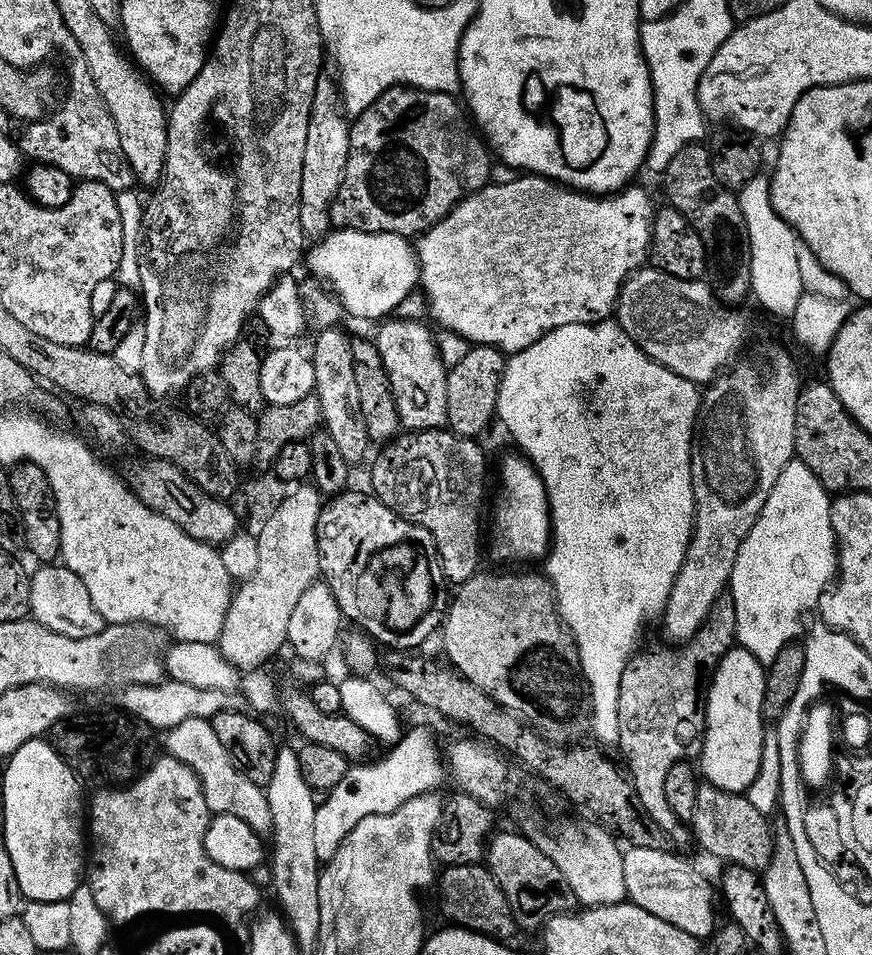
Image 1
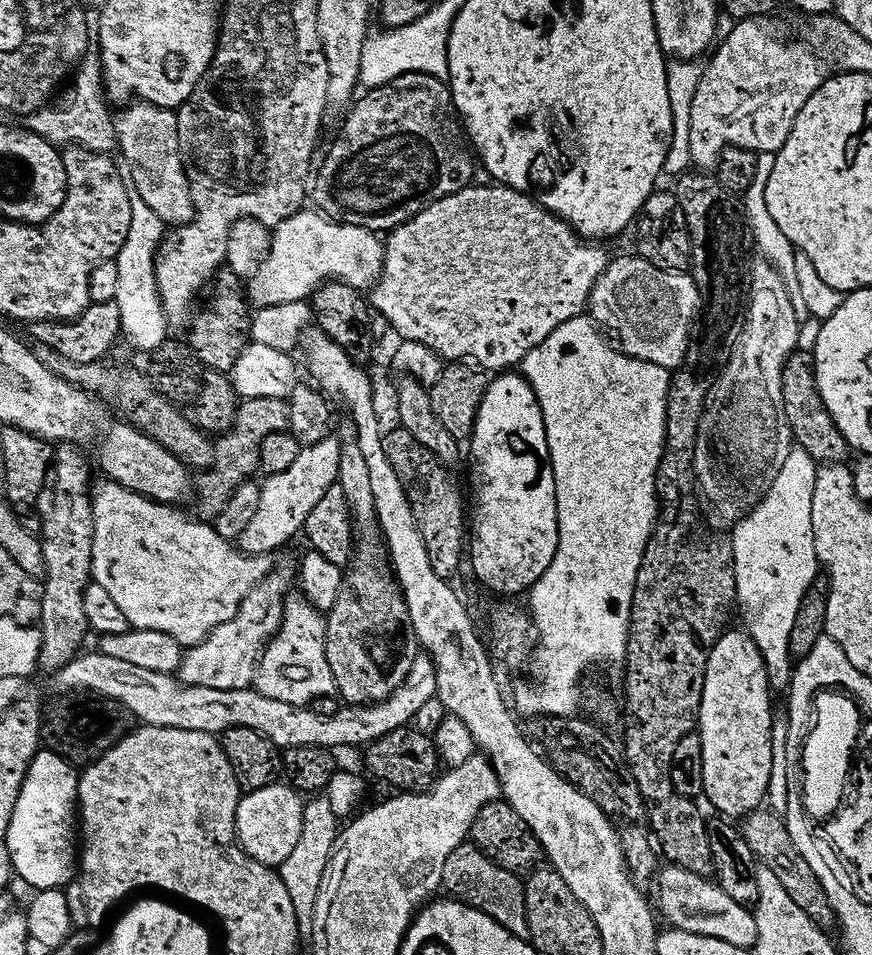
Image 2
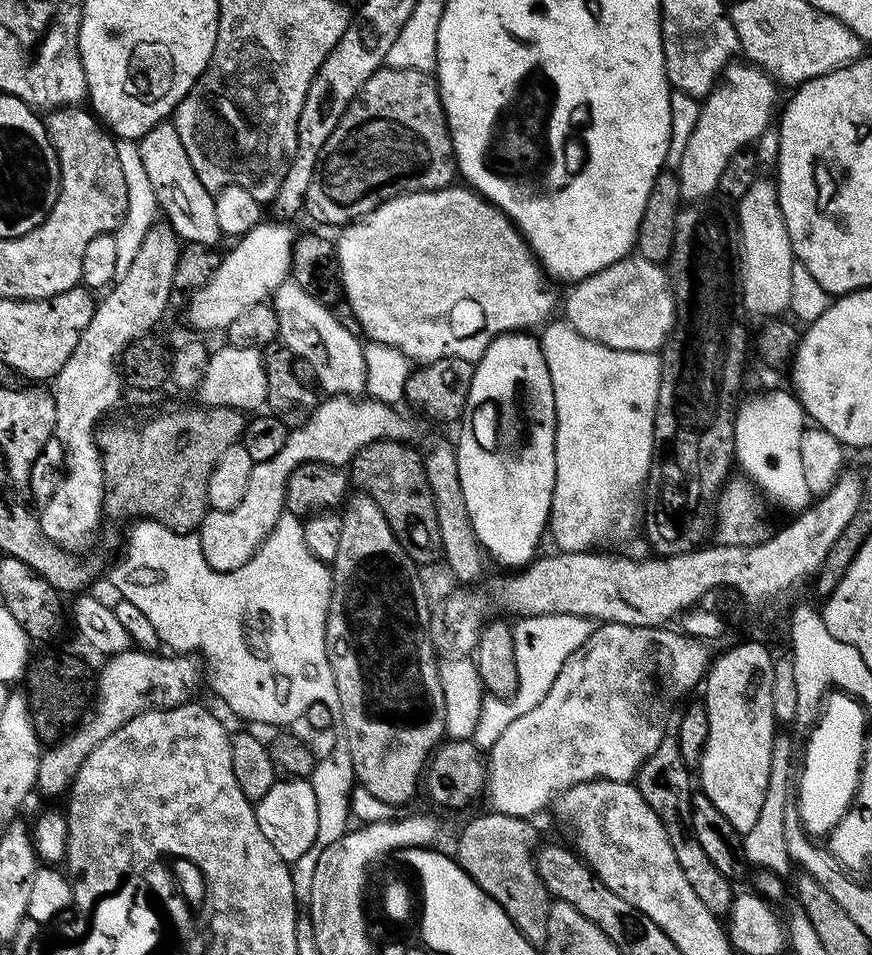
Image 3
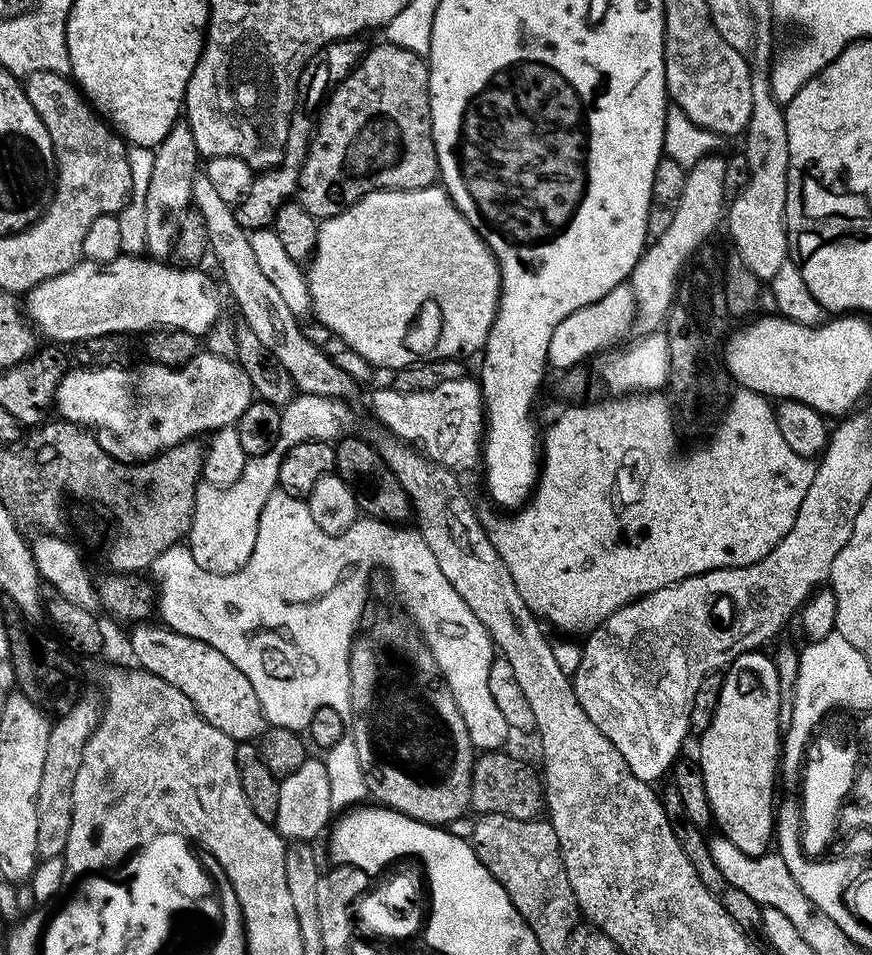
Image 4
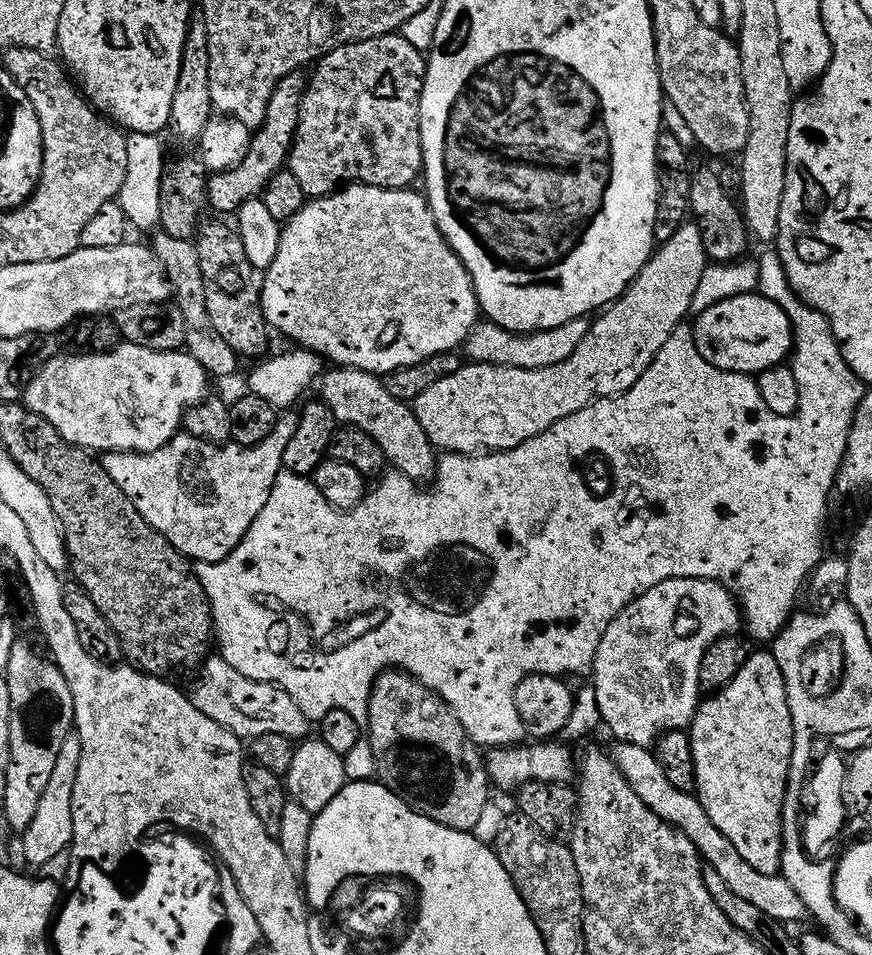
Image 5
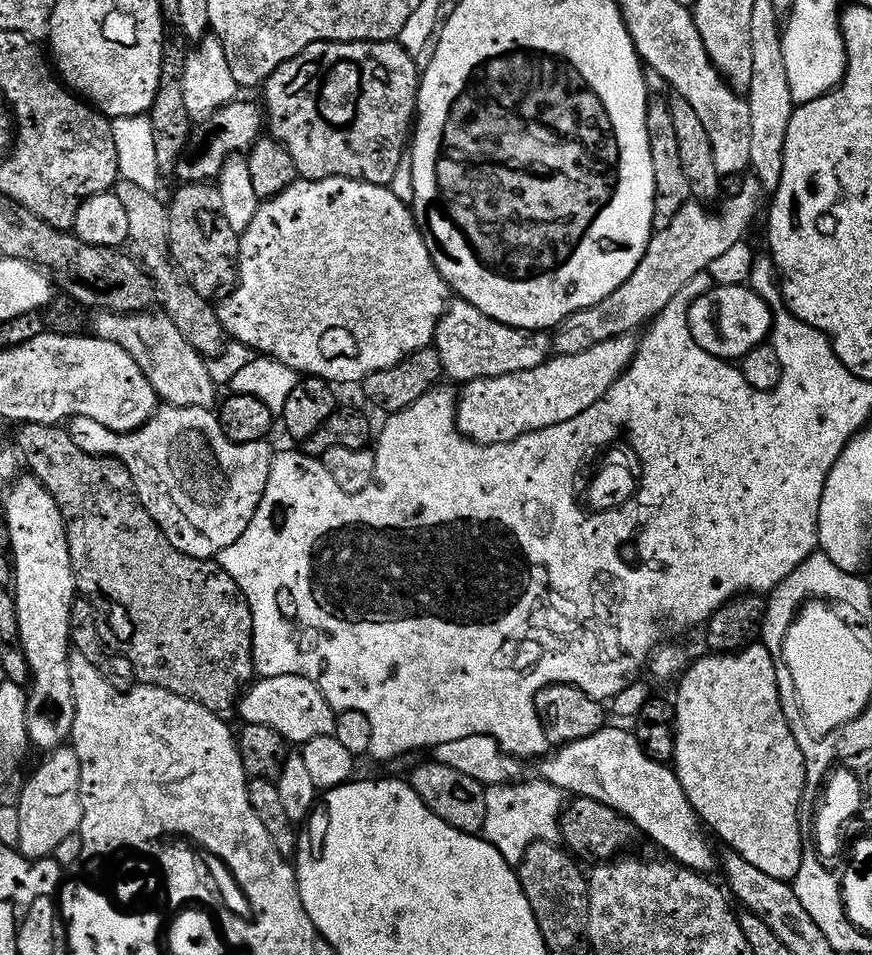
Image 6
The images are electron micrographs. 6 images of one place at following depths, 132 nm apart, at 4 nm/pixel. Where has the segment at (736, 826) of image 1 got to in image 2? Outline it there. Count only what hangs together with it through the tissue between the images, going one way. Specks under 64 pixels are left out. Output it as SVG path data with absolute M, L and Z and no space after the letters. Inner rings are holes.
M764 811L750 812L743 817L742 831L745 842L763 867L774 870L778 882L782 882L782 886L786 886L786 894L790 894L790 898L794 898L795 904L802 906L802 910L806 910L808 917L819 928L835 929L837 927L836 912L826 898L826 890L822 890L822 882L818 882L814 870L810 870L810 862L806 862L806 858L802 858L802 854L798 854L798 846L794 846L794 842L790 842L790 834L786 830L783 819L777 813L775 816L772 812Z

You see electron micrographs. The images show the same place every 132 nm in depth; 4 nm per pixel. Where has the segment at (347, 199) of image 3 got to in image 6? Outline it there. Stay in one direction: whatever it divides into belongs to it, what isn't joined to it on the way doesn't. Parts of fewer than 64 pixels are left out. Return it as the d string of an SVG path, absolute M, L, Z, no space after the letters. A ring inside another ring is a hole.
M395 39L391 40L319 40L310 42L294 58L282 62L278 70L274 70L267 76L262 85L264 100L262 99L262 111L266 117L266 128L272 139L277 140L290 154L290 158L296 167L297 177L305 180L317 180L318 178L350 178L351 180L364 180L367 184L391 185L394 178L394 170L398 170L398 162L406 159L406 149L410 144L410 133L414 128L416 115L416 89L420 86L420 72L418 64L413 56Z

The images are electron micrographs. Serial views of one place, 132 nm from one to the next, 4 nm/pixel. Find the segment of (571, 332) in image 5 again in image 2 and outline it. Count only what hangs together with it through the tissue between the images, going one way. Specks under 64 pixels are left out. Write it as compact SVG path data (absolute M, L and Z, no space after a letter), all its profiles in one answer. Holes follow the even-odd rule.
M629 254L609 259L608 265L594 282L588 295L587 315L591 323L608 337L620 351L646 362L654 362L663 368L674 370L686 354L688 336L692 333L693 323L698 315L700 295L696 283L687 271L671 272L662 270L641 256Z

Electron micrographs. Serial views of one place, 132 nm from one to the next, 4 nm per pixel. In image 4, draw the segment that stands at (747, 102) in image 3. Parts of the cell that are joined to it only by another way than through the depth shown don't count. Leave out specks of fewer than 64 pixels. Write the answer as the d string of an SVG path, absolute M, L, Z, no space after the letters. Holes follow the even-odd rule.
M713 154L707 156L706 158L702 158L702 162L698 162L694 165L694 167L687 169L688 177L686 178L686 186L682 186L682 202L678 202L678 210L674 214L674 219L670 221L670 226L666 229L666 234L662 234L662 238L658 238L657 240L651 241L645 247L644 253L641 254L640 260L634 266L634 270L632 271L632 275L630 277L630 283L632 285L632 293L634 294L634 298L636 299L636 323L635 327L637 329L641 328L640 332L647 334L650 332L657 331L661 327L660 324L663 322L664 319L668 316L668 311L672 308L672 303L676 300L676 287L681 287L682 284L682 277L685 275L686 269L689 267L690 261L693 256L696 255L697 252L700 251L701 248L705 247L706 241L704 240L707 238L708 235L711 234L712 231L715 230L716 227L721 227L722 224L722 217L725 215L726 212L726 197L724 195L724 179L726 178L726 166L724 165L725 157L720 154Z

